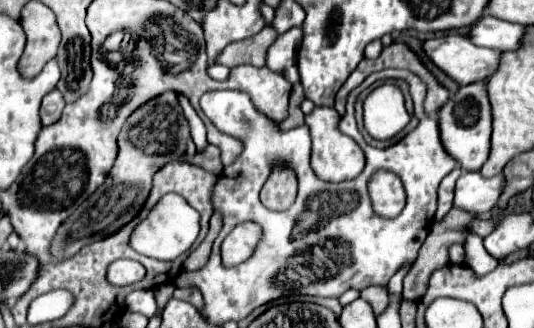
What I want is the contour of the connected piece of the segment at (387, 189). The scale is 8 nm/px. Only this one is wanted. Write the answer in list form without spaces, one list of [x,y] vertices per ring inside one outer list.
[[[378,170],[368,182],[368,194],[372,200],[372,210],[382,218],[396,218],[406,206],[402,180],[394,172]]]

